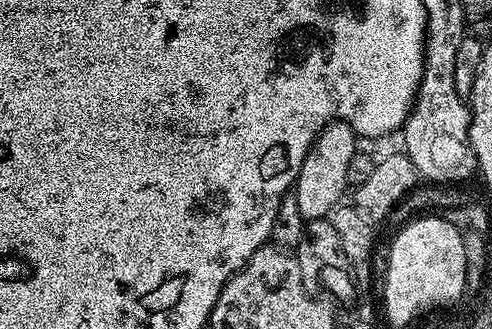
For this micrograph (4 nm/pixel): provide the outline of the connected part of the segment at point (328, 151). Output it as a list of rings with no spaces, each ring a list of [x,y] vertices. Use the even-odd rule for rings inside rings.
[[[334,123],[321,132],[309,148],[295,186],[299,211],[306,222],[328,218],[342,204],[341,196],[344,195],[345,189],[347,193],[347,167],[351,163],[351,155],[359,152],[357,144],[359,138],[348,125]]]

